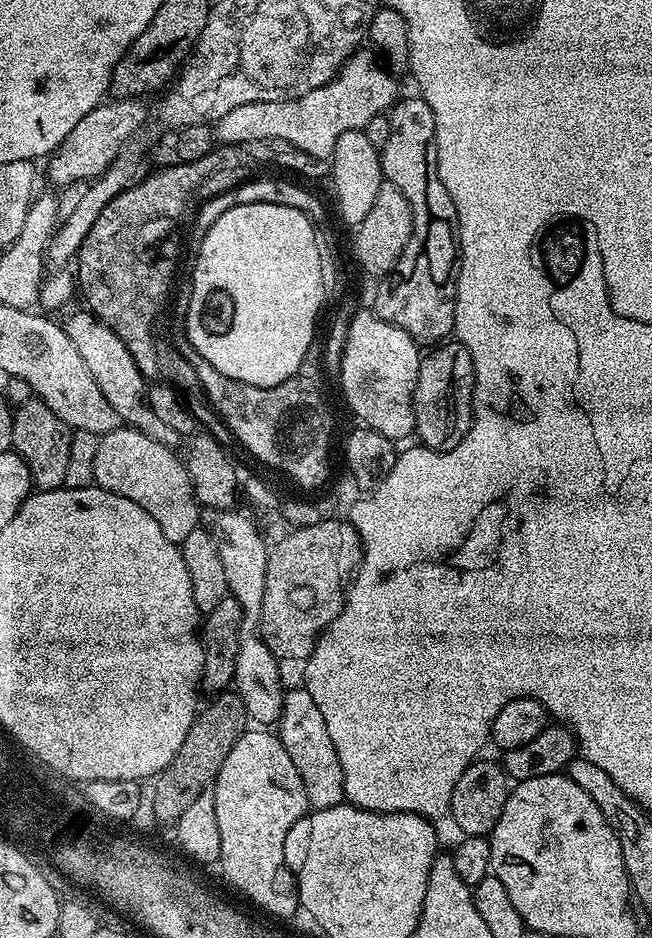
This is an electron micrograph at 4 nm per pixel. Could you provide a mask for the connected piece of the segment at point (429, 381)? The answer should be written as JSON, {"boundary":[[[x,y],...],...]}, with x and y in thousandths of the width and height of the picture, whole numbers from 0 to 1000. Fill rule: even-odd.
{"boundary":[[[675,365],[663,376],[652,378],[644,386],[641,407],[635,416],[632,432],[638,447],[638,462],[646,465],[649,477],[664,482],[689,482],[709,471],[724,453],[724,413],[727,403],[727,386],[721,382],[721,373],[704,365]]]}

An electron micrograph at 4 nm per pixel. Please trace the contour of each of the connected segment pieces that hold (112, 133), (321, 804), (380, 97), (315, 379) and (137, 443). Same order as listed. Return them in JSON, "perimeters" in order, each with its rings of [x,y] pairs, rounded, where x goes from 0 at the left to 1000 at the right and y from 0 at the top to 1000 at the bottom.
{"perimeters":[[[[172,104],[164,109],[156,109],[144,117],[138,117],[138,122],[132,122],[132,126],[126,126],[126,130],[120,130],[120,134],[113,134],[113,139],[107,139],[107,143],[101,143],[101,147],[90,158],[72,172],[72,175],[75,174],[75,194],[86,196],[84,198],[97,198],[121,192],[140,194],[149,188],[156,187],[169,177],[169,173],[175,173],[181,160],[187,160],[187,156],[213,142],[209,140],[225,128],[229,131],[230,115],[227,119],[225,113],[219,111],[221,109],[215,104]]],[[[456,731],[449,738],[448,735],[437,737],[436,756],[431,757],[426,769],[426,784],[433,795],[439,795],[439,804],[445,804],[445,812],[451,812],[463,829],[463,838],[469,838],[474,862],[511,861],[529,856],[525,812],[518,812],[518,800],[512,800],[512,791],[506,791],[494,757],[488,757],[471,733]]],[[[558,54],[541,55],[538,62],[521,71],[521,77],[511,85],[500,87],[500,92],[494,92],[488,96],[475,96],[475,100],[459,102],[449,107],[377,109],[377,113],[363,113],[362,116],[353,117],[353,122],[340,122],[340,126],[330,129],[328,132],[333,150],[337,154],[377,156],[396,147],[433,147],[437,151],[457,156],[457,160],[463,160],[482,168],[503,171],[512,160],[512,151],[518,151],[521,144],[531,143],[531,139],[557,139],[561,130],[567,130],[567,126],[590,123],[610,106],[609,82],[584,67],[575,54]]],[[[472,376],[468,377],[466,383],[472,388],[465,385],[460,388],[460,396],[449,399],[445,403],[434,405],[431,409],[422,409],[413,414],[403,414],[402,412],[390,412],[388,409],[368,409],[359,403],[353,403],[347,399],[340,399],[340,394],[328,394],[328,390],[322,390],[322,386],[316,386],[316,382],[294,377],[290,378],[290,384],[285,385],[287,391],[298,394],[301,405],[305,407],[307,413],[316,417],[319,425],[324,428],[324,432],[336,440],[337,447],[342,448],[347,455],[351,456],[356,463],[365,463],[368,461],[368,473],[388,486],[393,490],[400,490],[405,495],[413,495],[417,499],[425,499],[429,503],[437,503],[451,515],[460,520],[491,520],[503,512],[503,472],[509,469],[509,439],[503,436],[503,431],[497,428],[497,409],[491,406],[491,394],[494,394],[494,384],[479,384],[479,380]]],[[[186,454],[153,466],[150,484],[144,488],[144,513],[155,520],[187,527],[187,531],[199,531],[199,535],[212,535],[212,539],[218,539],[218,544],[224,544],[224,548],[230,548],[230,552],[248,561],[248,569],[255,569],[261,578],[276,581],[290,571],[291,565],[308,558],[310,543],[301,536],[301,525],[294,521],[284,491],[268,485],[271,483],[265,479],[227,467],[212,457]]]]}

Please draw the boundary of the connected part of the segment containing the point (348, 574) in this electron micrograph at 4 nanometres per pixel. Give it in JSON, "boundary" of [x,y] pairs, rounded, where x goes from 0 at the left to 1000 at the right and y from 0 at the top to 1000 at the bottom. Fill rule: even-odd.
{"boundary":[[[528,552],[497,554],[468,563],[448,563],[442,568],[443,571],[436,571],[423,581],[416,581],[411,591],[408,633],[402,633],[396,677],[431,705],[466,706],[482,693],[485,681],[506,667],[506,663],[512,663],[512,659],[518,659],[546,607],[552,604],[555,585],[549,565]]]}

